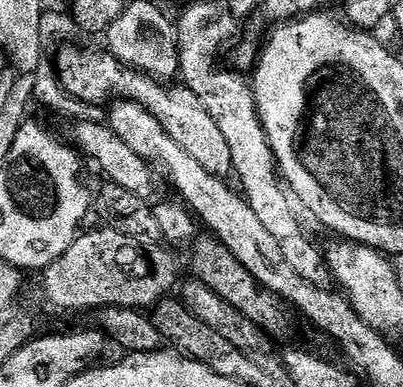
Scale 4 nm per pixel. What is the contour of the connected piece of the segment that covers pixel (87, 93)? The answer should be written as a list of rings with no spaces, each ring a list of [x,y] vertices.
[[[62,44],[57,47],[59,50],[56,69],[60,84],[72,97],[98,106],[113,103],[115,100],[140,104],[148,108],[148,112],[152,112],[152,116],[156,116],[156,120],[164,124],[164,132],[168,132],[168,136],[172,136],[172,140],[176,140],[176,144],[185,148],[195,160],[200,160],[200,164],[204,164],[208,172],[226,176],[233,171],[228,140],[224,140],[216,120],[212,120],[212,115],[208,113],[208,108],[200,104],[200,96],[196,96],[196,92],[181,84],[158,81],[150,74],[126,66],[109,52],[89,54],[78,46],[70,45],[74,44]]]

